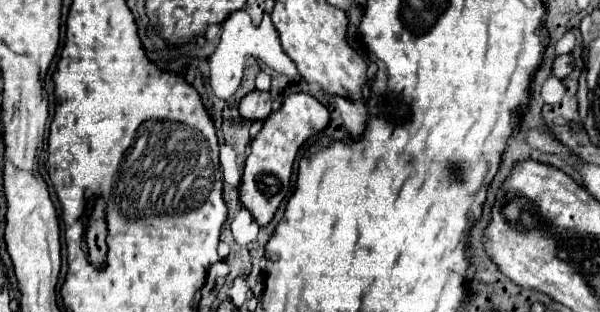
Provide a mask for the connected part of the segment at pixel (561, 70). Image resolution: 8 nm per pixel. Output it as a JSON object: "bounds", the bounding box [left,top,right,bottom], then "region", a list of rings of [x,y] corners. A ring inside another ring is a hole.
{"bounds":[552,55,572,79],"region":[[[560,55],[554,59],[552,65],[552,75],[558,79],[564,79],[566,75],[572,73],[572,55]]]}

